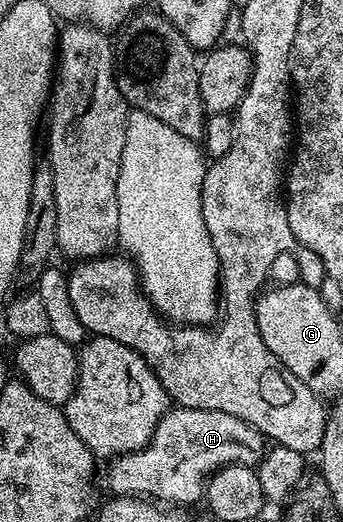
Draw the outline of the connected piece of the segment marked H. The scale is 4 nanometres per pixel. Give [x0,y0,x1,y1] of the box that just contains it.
[107,406,266,505]

